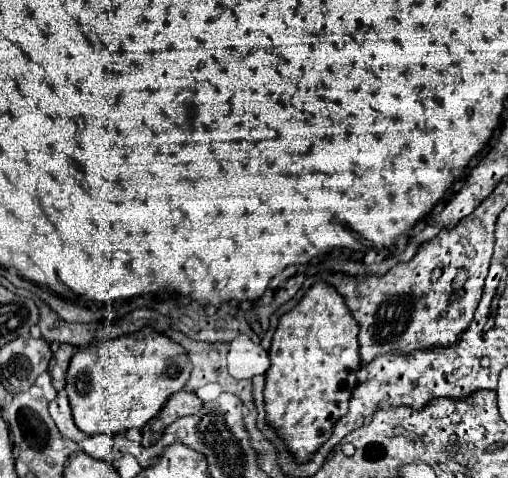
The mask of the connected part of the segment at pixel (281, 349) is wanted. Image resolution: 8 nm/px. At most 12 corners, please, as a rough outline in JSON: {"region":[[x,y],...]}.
{"region":[[325,281],[279,319],[267,421],[297,459],[357,387],[357,323]]}

